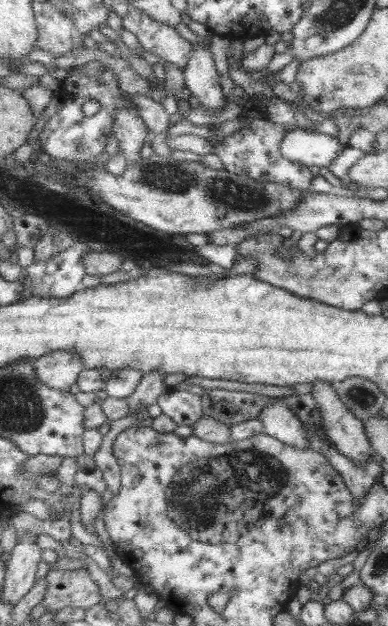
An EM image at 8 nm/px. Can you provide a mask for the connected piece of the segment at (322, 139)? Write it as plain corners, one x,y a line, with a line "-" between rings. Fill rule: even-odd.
294,128
284,136
282,155
292,163
306,167
327,168
338,159
345,145
335,135
314,133
310,129

